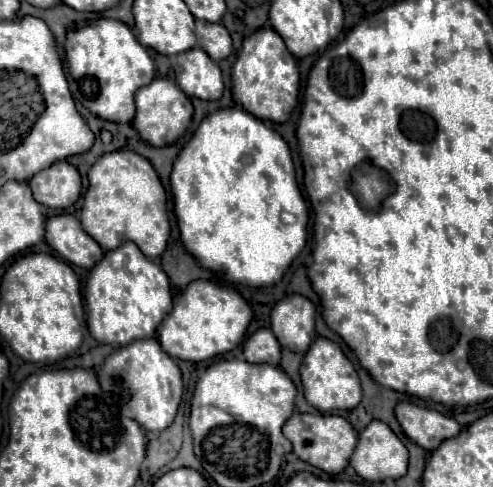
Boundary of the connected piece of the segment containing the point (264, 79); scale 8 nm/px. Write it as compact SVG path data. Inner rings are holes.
M261 28L243 40L243 48L233 64L233 100L263 122L285 122L297 104L299 70L297 60L285 48L273 28Z

